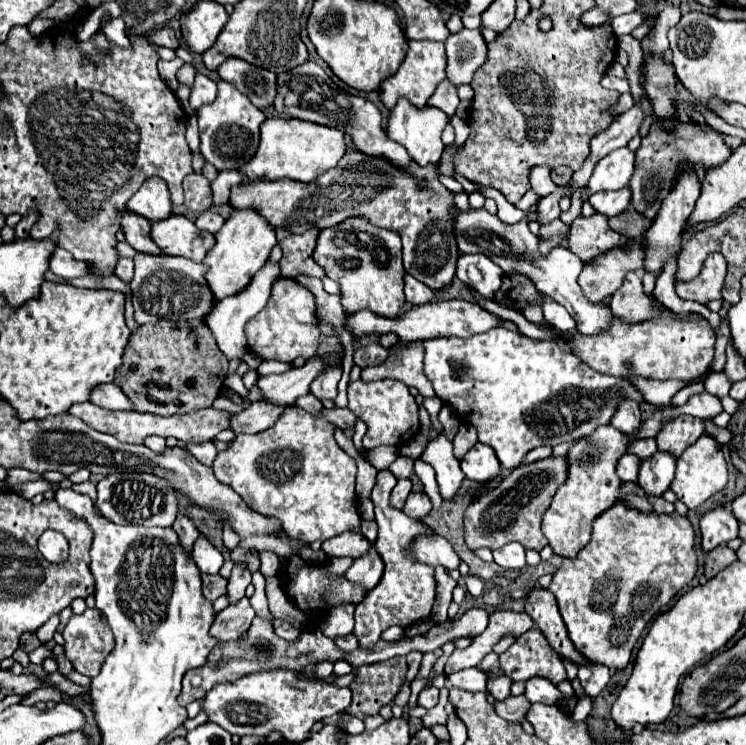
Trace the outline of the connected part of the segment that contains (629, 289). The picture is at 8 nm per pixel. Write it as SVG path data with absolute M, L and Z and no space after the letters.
M642 270L628 272L622 286L612 294L610 308L614 316L630 322L642 322L644 318L652 318L652 296L644 294L642 290L642 274Z

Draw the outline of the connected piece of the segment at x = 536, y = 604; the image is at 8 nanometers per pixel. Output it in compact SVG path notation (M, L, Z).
M532 588L526 596L526 606L524 606L526 614L536 622L536 626L540 628L540 632L546 636L546 640L550 642L550 646L564 658L576 662L576 664L584 664L586 658L582 658L578 654L578 650L572 646L568 632L564 630L564 622L560 618L558 606L556 606L556 598L550 590L546 588Z

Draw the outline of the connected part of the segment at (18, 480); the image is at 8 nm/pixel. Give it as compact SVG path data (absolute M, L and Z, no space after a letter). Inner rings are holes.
M10 468L8 470L8 478L4 480L6 486L16 486L16 484L24 484L24 482L30 482L30 480L40 480L42 476L40 474L32 474L28 470L18 470L18 468Z

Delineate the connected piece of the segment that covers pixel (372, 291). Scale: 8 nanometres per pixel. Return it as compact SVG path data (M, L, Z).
M352 218L340 226L322 230L314 250L314 260L324 268L326 276L340 284L340 302L346 314L372 310L384 318L396 318L404 304L404 266L400 254L400 236L362 218Z

